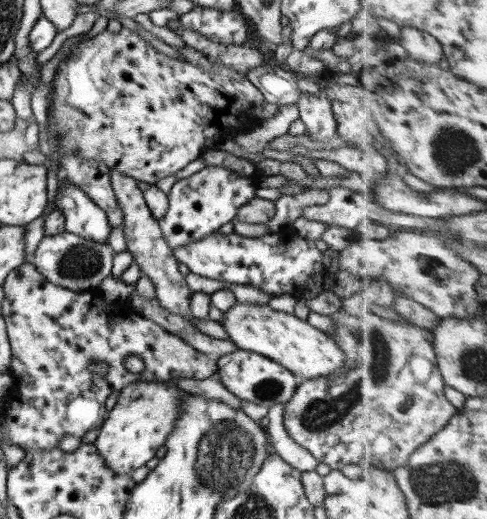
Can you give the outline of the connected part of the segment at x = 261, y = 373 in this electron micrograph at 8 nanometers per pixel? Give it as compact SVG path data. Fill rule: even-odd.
M239 349L218 358L216 376L224 387L239 399L262 404L266 408L275 404L287 403L297 388L294 375L287 368L264 355Z

